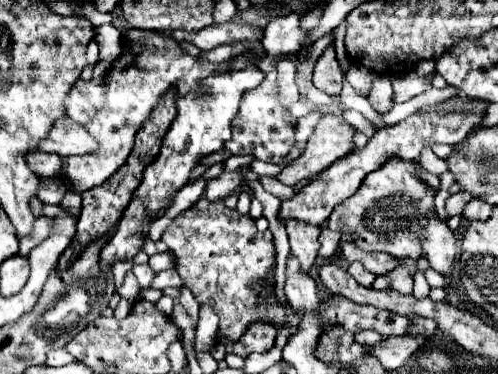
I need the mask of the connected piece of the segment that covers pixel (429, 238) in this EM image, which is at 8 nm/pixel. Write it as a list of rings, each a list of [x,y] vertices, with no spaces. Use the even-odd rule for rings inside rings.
[[[435,209],[427,213],[427,225],[417,231],[417,237],[421,239],[429,265],[441,275],[451,275],[459,249],[457,235],[447,227],[445,221],[439,219]]]

